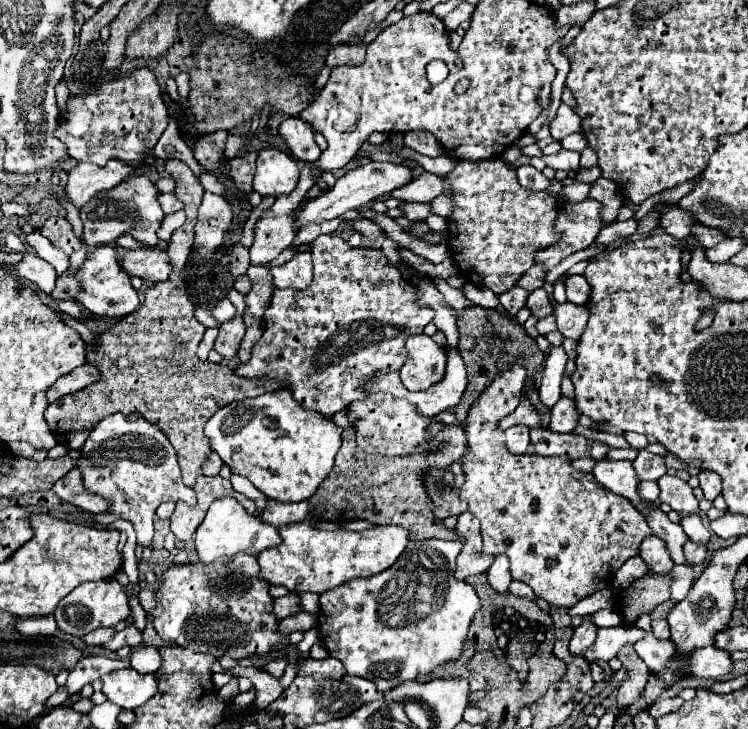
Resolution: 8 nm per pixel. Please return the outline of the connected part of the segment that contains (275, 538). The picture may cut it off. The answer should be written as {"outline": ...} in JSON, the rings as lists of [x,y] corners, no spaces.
{"outline":[[[218,498],[216,502],[212,502],[204,522],[196,530],[194,540],[196,540],[198,558],[204,564],[210,564],[214,560],[224,560],[224,562],[234,560],[240,552],[258,556],[262,550],[278,546],[282,542],[278,528],[266,524],[260,516],[250,516],[248,512],[244,512],[244,506],[232,498]]]}

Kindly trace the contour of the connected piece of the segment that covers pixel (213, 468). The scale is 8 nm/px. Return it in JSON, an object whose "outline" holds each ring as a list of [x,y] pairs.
{"outline":[[[210,454],[210,458],[208,458],[208,464],[204,464],[204,475],[205,476],[214,476],[218,475],[220,468],[222,466],[222,460],[218,456],[218,454]]]}

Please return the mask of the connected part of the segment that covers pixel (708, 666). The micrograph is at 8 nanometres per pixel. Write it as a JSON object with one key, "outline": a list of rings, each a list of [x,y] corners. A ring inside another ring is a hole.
{"outline":[[[712,646],[696,648],[696,652],[688,656],[688,668],[684,668],[684,672],[696,678],[716,678],[716,676],[724,676],[730,670],[732,670],[730,654],[716,650]]]}

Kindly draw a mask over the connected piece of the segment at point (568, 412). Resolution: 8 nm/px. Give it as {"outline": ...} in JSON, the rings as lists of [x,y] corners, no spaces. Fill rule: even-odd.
{"outline":[[[562,396],[558,404],[552,408],[552,420],[550,430],[556,434],[568,434],[578,426],[578,410],[574,406],[574,400]]]}

